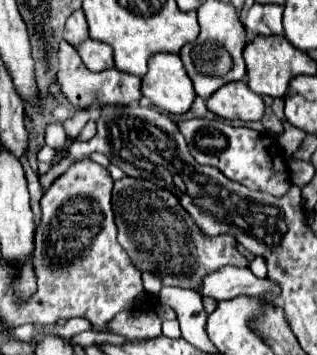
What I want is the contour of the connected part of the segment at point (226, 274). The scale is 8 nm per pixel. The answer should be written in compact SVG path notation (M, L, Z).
M223 266L217 272L203 278L203 284L197 290L201 296L211 296L219 302L219 298L235 298L239 294L247 296L263 296L267 292L279 292L279 286L269 278L255 278L249 268Z

